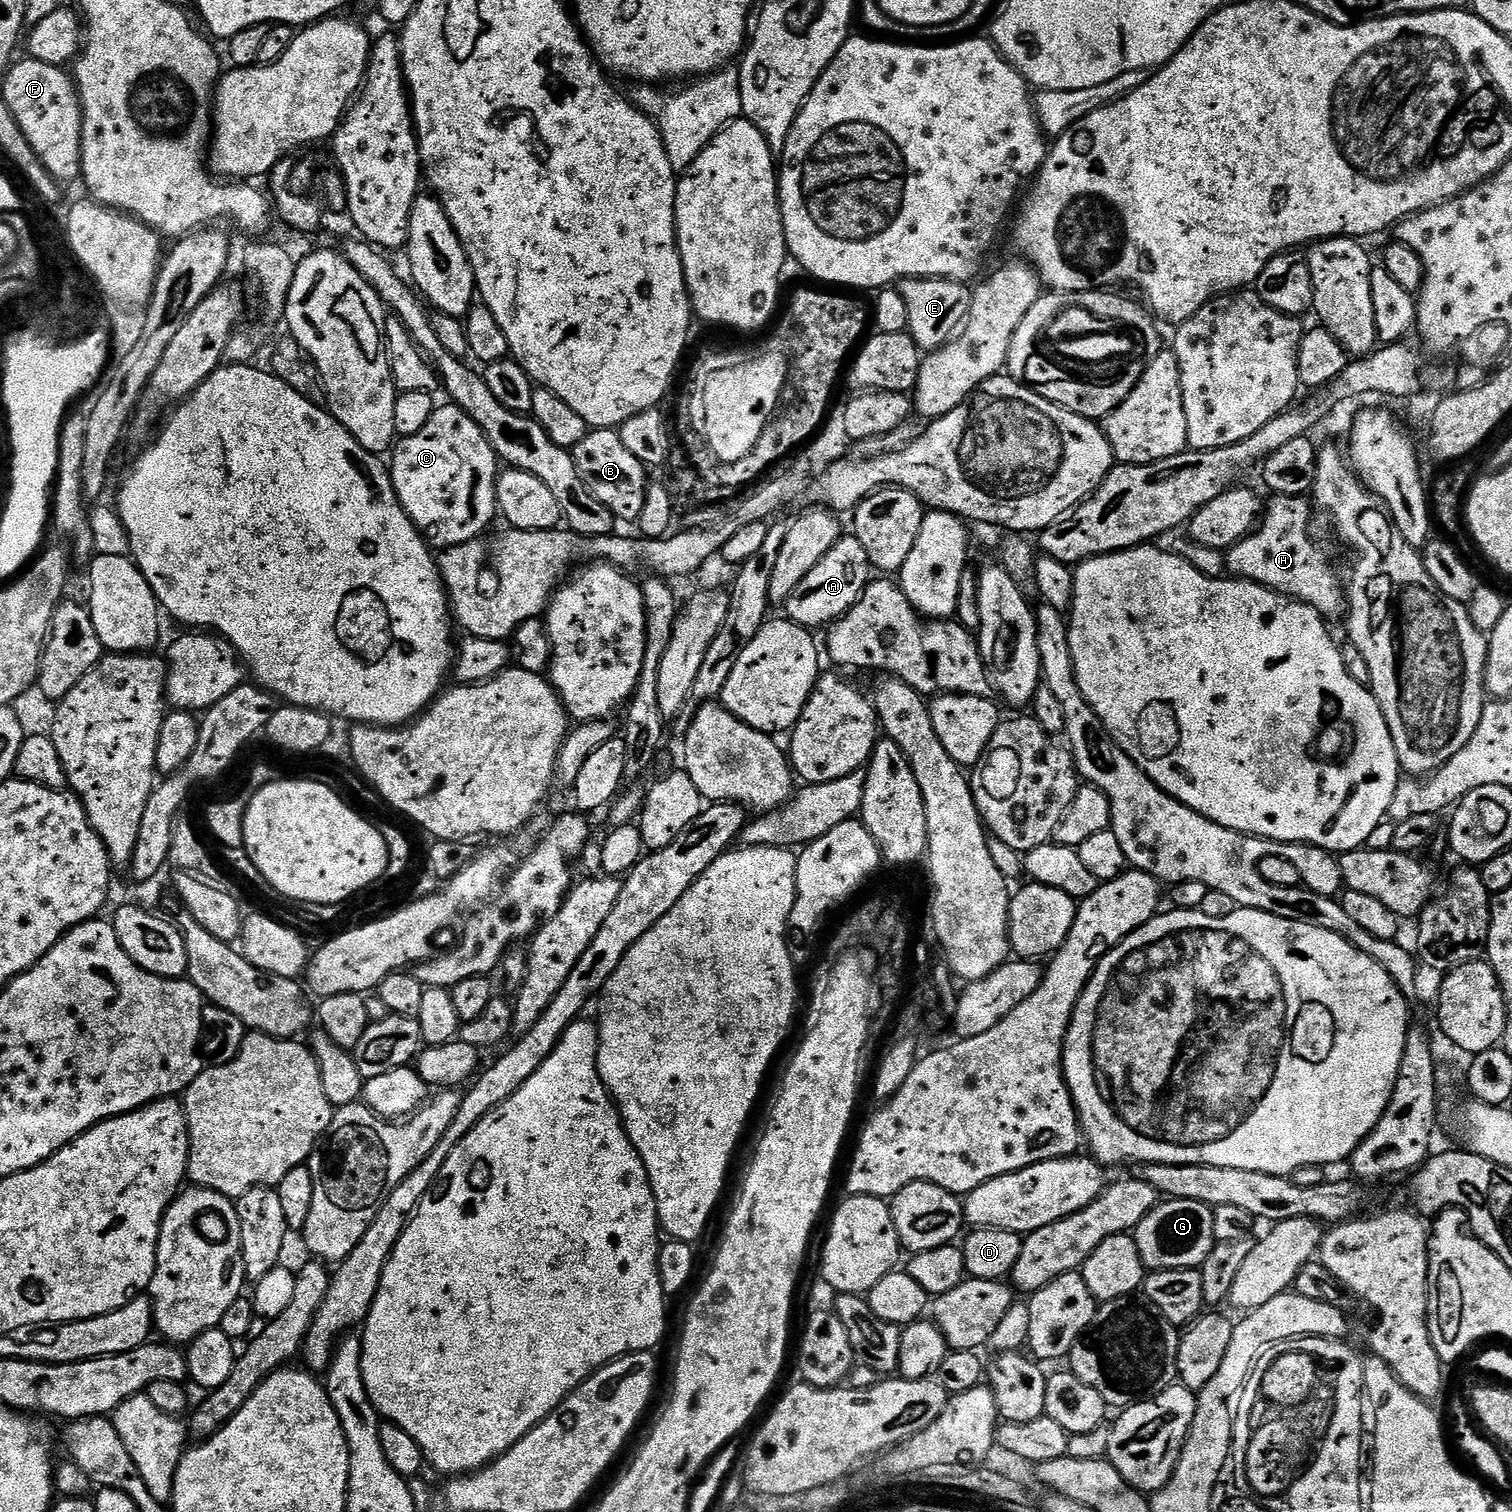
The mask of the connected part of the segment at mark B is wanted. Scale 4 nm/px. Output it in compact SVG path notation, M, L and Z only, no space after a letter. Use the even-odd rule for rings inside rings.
M610 428L589 431L588 436L570 451L582 482L592 491L594 498L598 498L598 502L602 502L602 506L606 506L606 510L610 510L617 521L639 521L650 482L644 474L645 464L638 462L638 458L634 458L634 454L622 446L619 431Z

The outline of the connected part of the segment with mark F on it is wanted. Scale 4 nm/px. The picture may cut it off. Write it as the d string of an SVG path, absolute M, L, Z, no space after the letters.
M31 58L23 59L17 59L9 67L8 73L3 76L2 98L6 102L6 106L10 106L10 114L14 114L14 122L18 122L26 142L30 142L30 150L34 150L34 154L50 175L61 185L67 186L71 180L79 181L81 179L82 110L80 109L80 93L76 91L76 81L69 73L67 76L64 68L55 68L46 62L38 62Z

